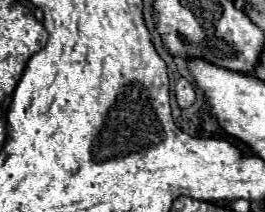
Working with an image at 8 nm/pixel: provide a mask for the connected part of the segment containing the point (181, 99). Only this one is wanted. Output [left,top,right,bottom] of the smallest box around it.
[175,78,195,108]

